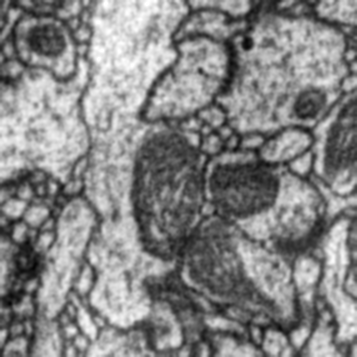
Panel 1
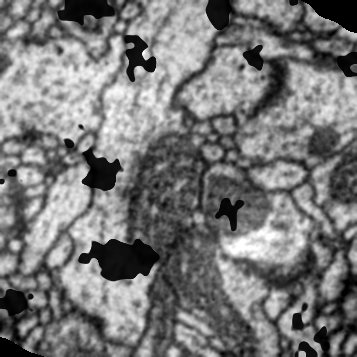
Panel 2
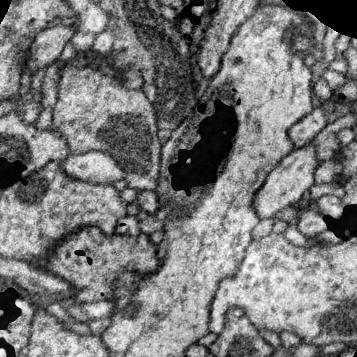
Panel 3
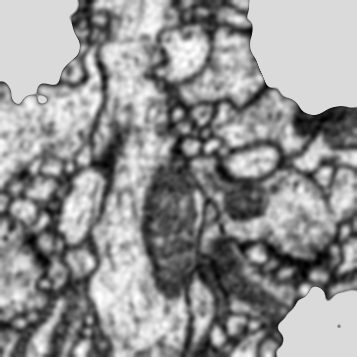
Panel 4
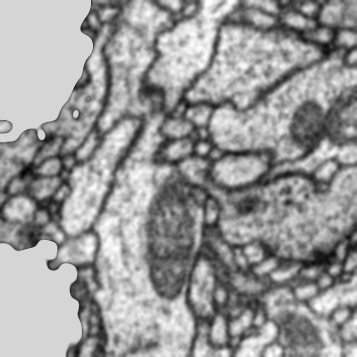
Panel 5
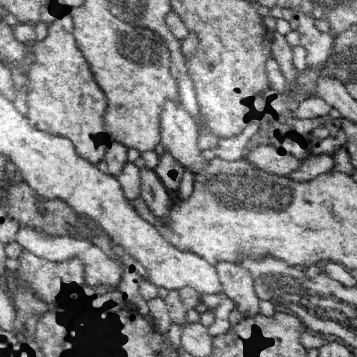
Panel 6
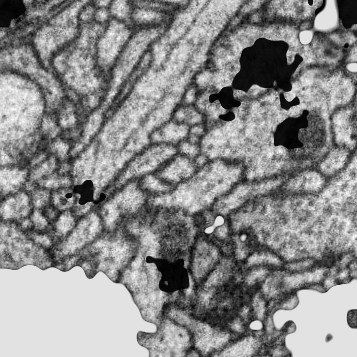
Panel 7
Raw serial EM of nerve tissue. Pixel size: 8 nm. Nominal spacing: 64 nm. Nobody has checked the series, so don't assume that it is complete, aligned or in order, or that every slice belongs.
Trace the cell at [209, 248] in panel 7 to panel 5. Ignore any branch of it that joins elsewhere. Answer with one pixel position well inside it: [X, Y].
[203, 280]

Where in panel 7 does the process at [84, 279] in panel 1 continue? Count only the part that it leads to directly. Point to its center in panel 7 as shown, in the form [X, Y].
[88, 229]

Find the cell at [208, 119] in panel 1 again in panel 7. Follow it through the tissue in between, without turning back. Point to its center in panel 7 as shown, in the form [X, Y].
[191, 116]

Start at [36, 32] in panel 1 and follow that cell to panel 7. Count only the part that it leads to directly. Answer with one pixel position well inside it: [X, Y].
[76, 65]

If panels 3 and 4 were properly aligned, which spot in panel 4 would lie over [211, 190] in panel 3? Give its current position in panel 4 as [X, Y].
[144, 181]

